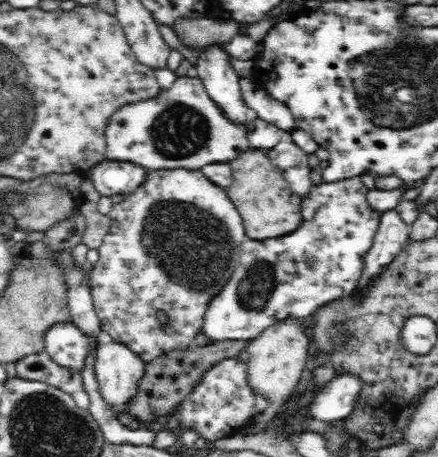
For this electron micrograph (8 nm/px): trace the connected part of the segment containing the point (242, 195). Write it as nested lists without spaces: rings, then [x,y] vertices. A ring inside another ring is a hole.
[[[243,151],[231,163],[233,169],[233,185],[227,189],[229,197],[241,211],[245,219],[245,229],[251,239],[269,239],[273,235],[289,235],[301,225],[301,197],[289,191],[289,183],[281,177],[279,169],[269,161],[269,157],[261,151]]]

